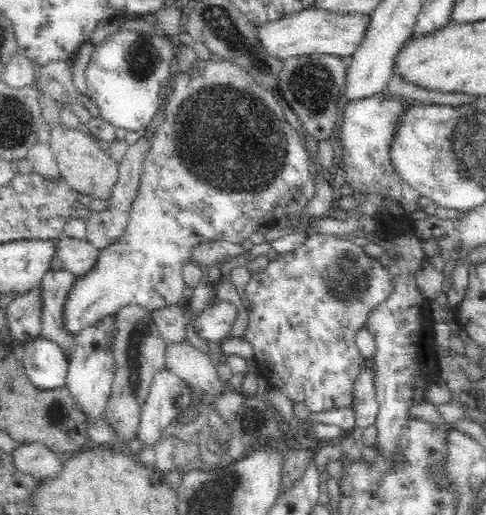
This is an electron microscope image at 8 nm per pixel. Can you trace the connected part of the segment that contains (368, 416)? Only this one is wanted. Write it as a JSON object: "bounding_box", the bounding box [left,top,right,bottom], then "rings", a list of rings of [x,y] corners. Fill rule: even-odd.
{"bounding_box":[350,365,379,429],"rings":[[[364,365],[360,374],[354,379],[352,389],[353,403],[350,407],[355,414],[355,426],[364,429],[374,426],[379,409],[373,380],[369,365]]]}

